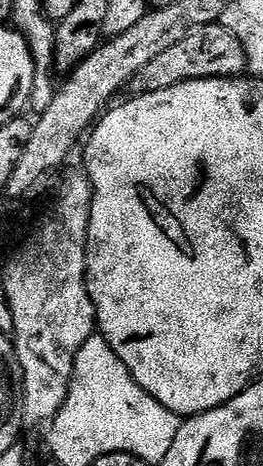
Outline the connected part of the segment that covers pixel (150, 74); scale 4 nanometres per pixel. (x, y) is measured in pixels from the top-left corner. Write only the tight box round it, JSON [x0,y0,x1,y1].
[128,22,247,95]

